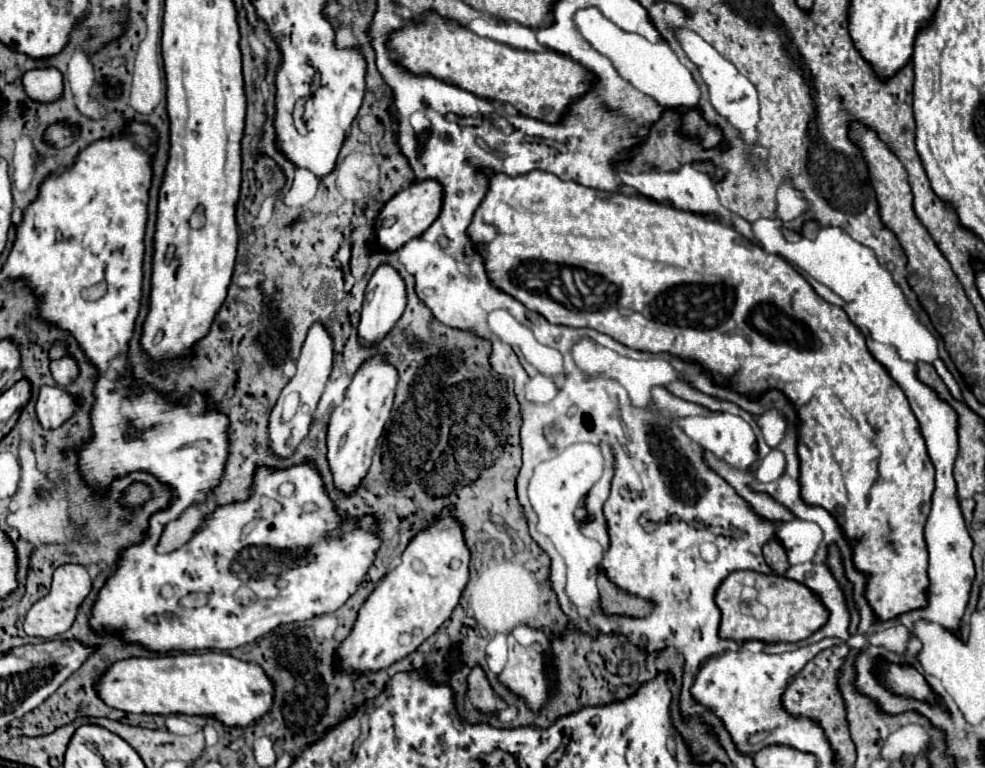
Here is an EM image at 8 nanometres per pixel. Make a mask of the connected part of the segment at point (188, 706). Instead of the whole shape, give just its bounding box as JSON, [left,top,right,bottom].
[96,652,274,728]

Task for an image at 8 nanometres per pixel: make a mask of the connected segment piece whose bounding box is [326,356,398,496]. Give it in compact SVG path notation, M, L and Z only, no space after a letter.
M372 358L368 364L362 364L352 378L346 398L340 406L336 406L330 414L326 446L328 446L328 464L332 472L332 480L336 490L352 496L360 482L366 478L372 462L372 454L376 448L378 438L384 432L388 422L392 402L394 402L394 388L396 388L396 370L384 358Z

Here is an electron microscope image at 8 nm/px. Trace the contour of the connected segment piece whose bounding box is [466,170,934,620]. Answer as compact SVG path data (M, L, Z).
M482 170L488 178L488 190L476 208L474 220L468 226L466 234L476 244L482 246L484 268L490 284L522 302L528 310L542 314L550 324L572 326L572 328L594 328L602 334L612 336L628 348L652 354L672 354L684 362L696 362L704 370L712 374L716 384L726 384L738 394L748 396L750 400L758 400L762 392L780 390L796 408L800 426L798 426L798 458L800 458L800 494L802 500L810 506L820 506L828 510L842 528L844 538L852 548L852 562L858 572L866 576L866 600L878 620L892 620L904 612L912 612L928 606L928 554L924 544L924 524L930 512L930 498L934 492L934 466L924 446L924 438L918 428L918 420L910 410L910 404L904 392L896 386L896 382L888 376L882 364L878 364L864 344L864 336L850 322L846 312L838 306L822 300L814 288L802 278L798 270L794 270L784 258L766 252L758 244L746 240L740 232L736 232L730 224L716 222L706 216L696 216L694 212L676 210L668 204L654 202L644 196L628 196L620 190L594 190L576 182L560 180L558 176L532 170L522 176L508 176L494 170Z

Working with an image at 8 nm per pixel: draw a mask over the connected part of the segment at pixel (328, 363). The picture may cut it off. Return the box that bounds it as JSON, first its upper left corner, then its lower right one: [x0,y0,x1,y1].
[268,324,332,458]

